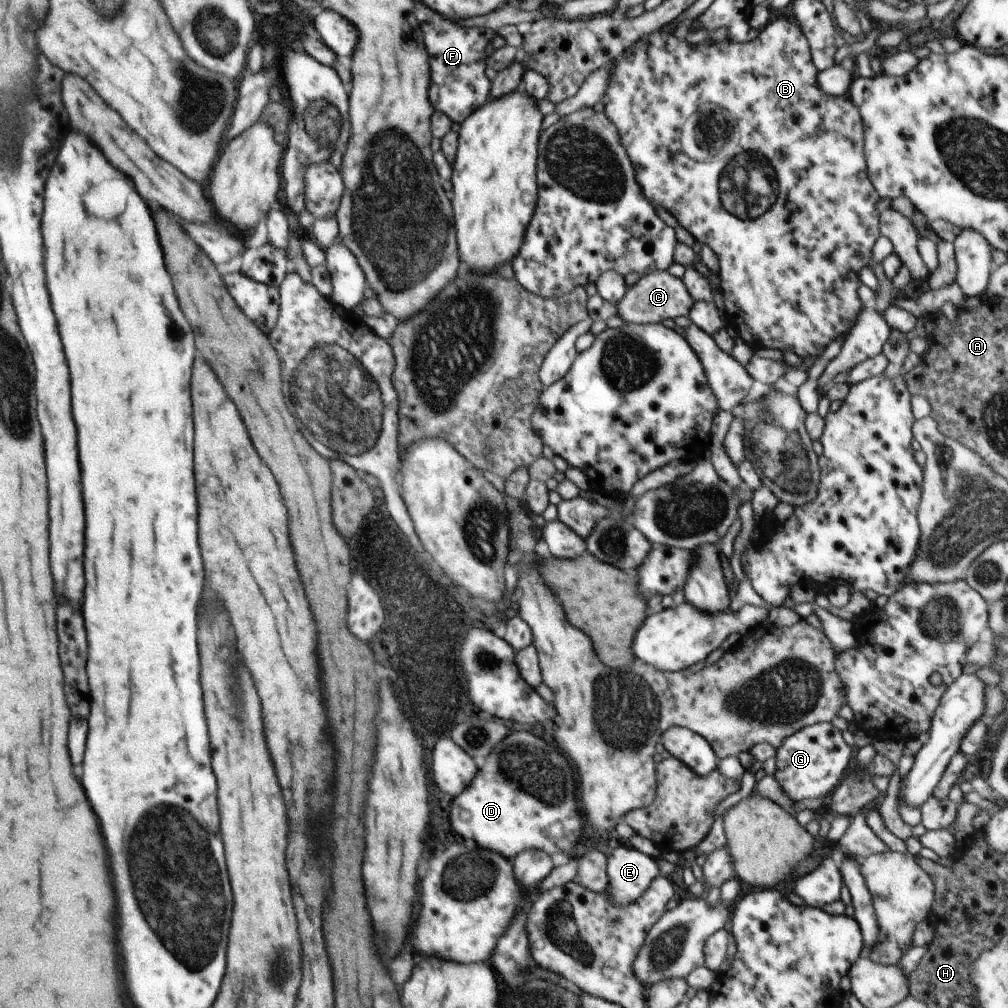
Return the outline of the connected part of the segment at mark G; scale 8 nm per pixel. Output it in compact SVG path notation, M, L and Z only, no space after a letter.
M817 723L792 734L776 749L776 772L773 776L782 793L793 803L803 799L824 798L844 780L850 760L852 747L843 740L842 732L831 723Z

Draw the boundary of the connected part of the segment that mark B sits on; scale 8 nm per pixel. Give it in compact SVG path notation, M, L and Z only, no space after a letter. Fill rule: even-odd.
M790 17L770 20L766 26L760 28L758 37L746 43L732 43L727 38L720 43L705 40L698 45L690 45L686 40L683 42L675 38L672 33L657 31L638 40L624 55L614 61L610 85L601 101L604 104L603 114L618 130L621 144L635 168L636 181L642 188L643 194L654 207L665 208L696 241L708 246L718 256L720 290L724 299L727 326L732 326L739 338L752 350L773 348L779 351L791 350L798 357L810 355L820 357L832 340L843 333L848 334L864 306L857 296L857 289L862 284L858 278L858 271L870 267L872 247L876 239L881 236L879 211L876 209L876 202L880 196L867 176L867 165L863 154L863 121L856 106L849 102L847 96L827 96L819 90L818 74L819 71L811 60L808 42ZM762 154L772 164L778 183L774 177L770 184L763 168L762 171L744 168L744 164L760 164L756 161L760 160L757 157Z

